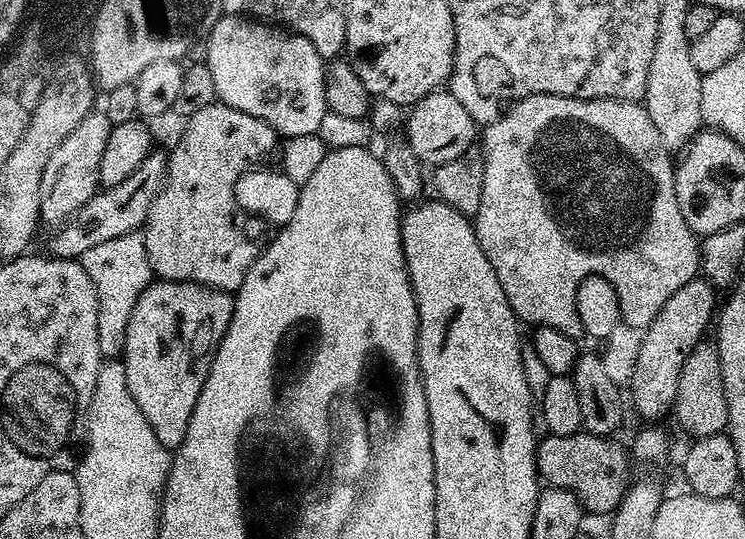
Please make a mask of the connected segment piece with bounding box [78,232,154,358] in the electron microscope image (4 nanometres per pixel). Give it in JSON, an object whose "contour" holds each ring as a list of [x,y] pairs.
{"contour":[[[131,232],[122,238],[103,240],[98,246],[90,246],[86,254],[78,257],[80,265],[90,274],[94,290],[98,294],[98,350],[101,357],[120,358],[126,346],[126,326],[130,326],[130,314],[134,314],[134,302],[153,283],[154,273],[146,258],[146,242],[140,232]]]}

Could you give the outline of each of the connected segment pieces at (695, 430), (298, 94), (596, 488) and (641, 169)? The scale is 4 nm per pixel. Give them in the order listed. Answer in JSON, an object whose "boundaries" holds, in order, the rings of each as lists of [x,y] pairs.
{"boundaries":[[[[705,338],[690,350],[678,378],[674,417],[689,432],[689,437],[721,435],[728,427],[728,399],[722,378],[722,358],[715,339]]],[[[224,14],[208,32],[206,45],[209,48],[207,65],[210,74],[214,74],[214,90],[219,103],[266,122],[284,138],[319,133],[322,118],[328,113],[324,85],[326,61],[305,36],[255,18]]],[[[583,430],[565,436],[545,435],[536,446],[536,471],[541,481],[570,490],[570,494],[580,499],[585,513],[591,515],[593,512],[596,516],[607,517],[615,513],[634,479],[632,468],[629,449],[625,445],[623,448],[616,438],[595,436]]],[[[534,94],[515,101],[504,115],[487,125],[482,144],[483,140],[482,202],[474,227],[482,254],[490,258],[517,321],[583,337],[575,294],[584,278],[600,275],[617,291],[621,321],[647,330],[658,310],[670,302],[670,294],[697,279],[700,240],[678,210],[674,160],[658,138],[643,103]]]]}

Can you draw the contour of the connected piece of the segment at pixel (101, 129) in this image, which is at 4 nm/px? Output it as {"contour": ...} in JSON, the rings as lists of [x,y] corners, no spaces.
{"contour":[[[98,110],[88,113],[66,138],[50,154],[46,162],[46,170],[42,170],[42,186],[40,187],[40,218],[46,225],[59,226],[68,223],[90,198],[94,198],[101,187],[100,167],[102,153],[106,150],[106,138],[110,138],[112,125]]]}

